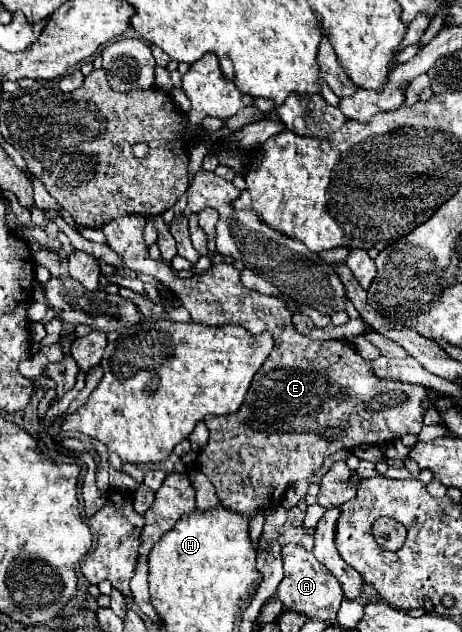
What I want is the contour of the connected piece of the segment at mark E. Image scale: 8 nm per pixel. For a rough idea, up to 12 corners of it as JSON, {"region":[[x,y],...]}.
{"region":[[146,219],[102,227],[194,323],[268,331],[198,469],[246,519],[338,449],[420,433],[434,393],[296,331],[232,263],[178,279]]}

